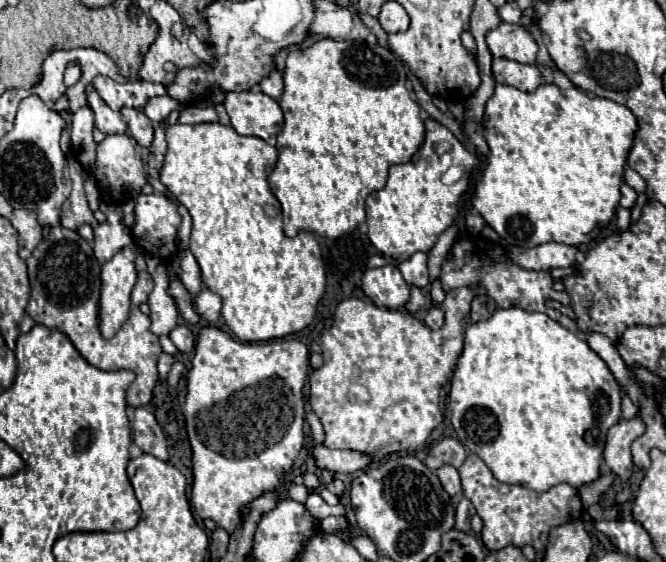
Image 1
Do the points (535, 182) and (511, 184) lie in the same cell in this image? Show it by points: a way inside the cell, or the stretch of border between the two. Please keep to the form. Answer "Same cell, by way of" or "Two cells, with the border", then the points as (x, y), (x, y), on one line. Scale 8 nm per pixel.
Same cell, by way of (522, 200), (509, 188)

